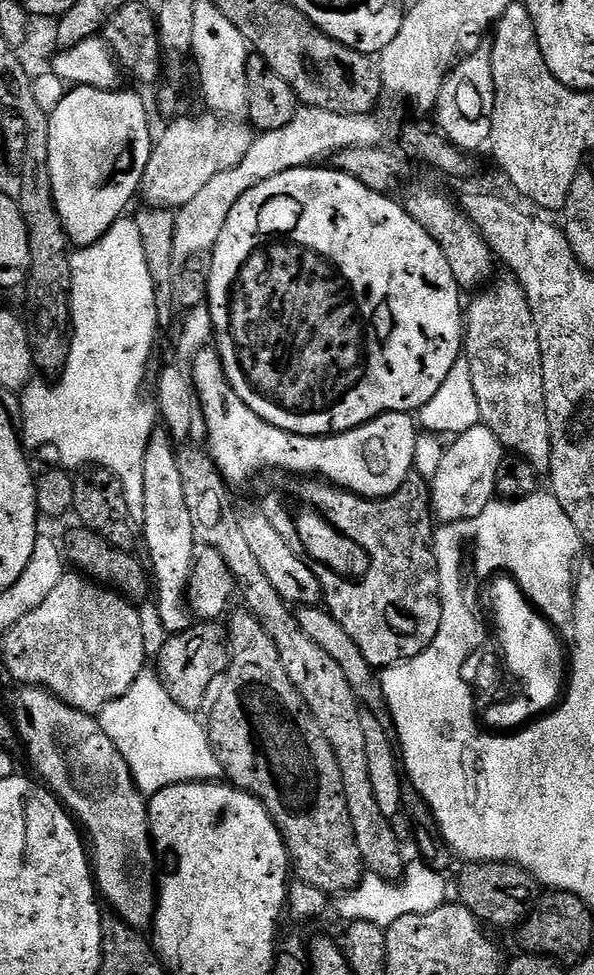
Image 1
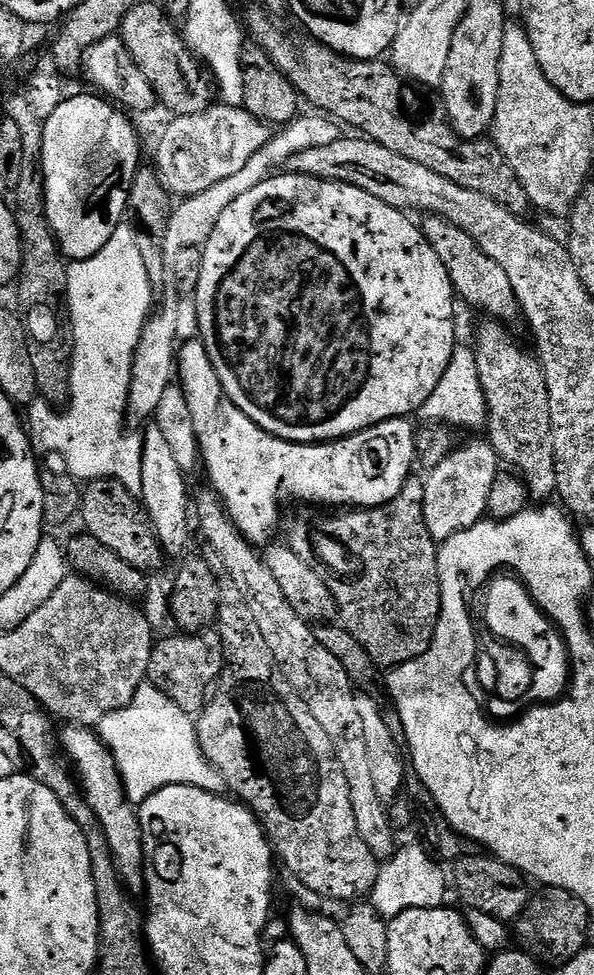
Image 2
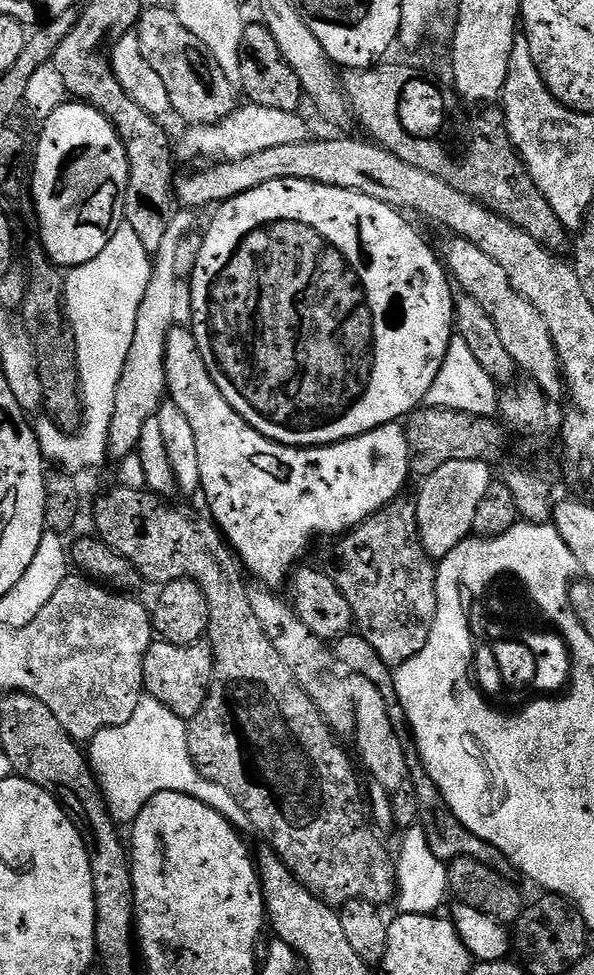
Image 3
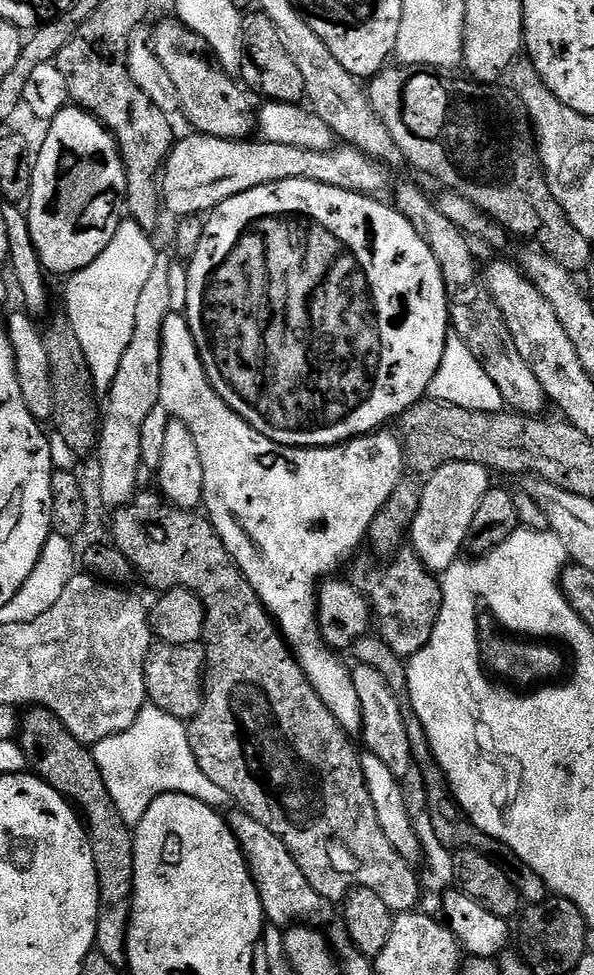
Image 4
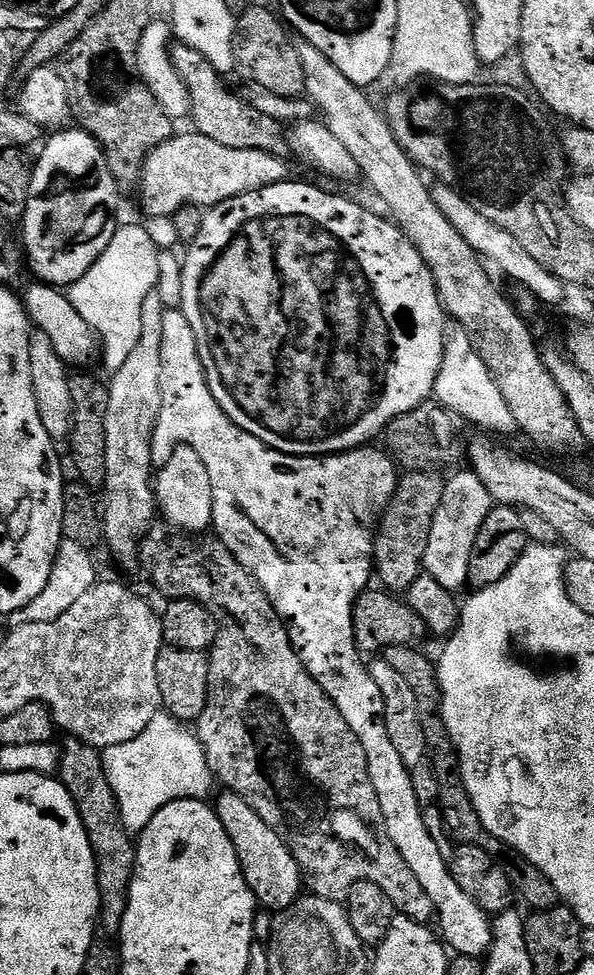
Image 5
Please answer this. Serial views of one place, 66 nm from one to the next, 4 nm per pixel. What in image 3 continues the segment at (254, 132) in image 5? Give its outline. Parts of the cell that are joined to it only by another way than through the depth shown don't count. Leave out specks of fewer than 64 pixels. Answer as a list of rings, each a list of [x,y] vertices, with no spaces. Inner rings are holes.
[[[145,7],[140,14],[140,23],[134,29],[140,40],[140,49],[144,61],[162,78],[162,92],[172,103],[172,108],[185,121],[185,125],[217,124],[224,120],[238,107],[236,96],[232,93],[233,85],[218,66],[218,62],[208,55],[206,46],[182,26],[171,7]]]

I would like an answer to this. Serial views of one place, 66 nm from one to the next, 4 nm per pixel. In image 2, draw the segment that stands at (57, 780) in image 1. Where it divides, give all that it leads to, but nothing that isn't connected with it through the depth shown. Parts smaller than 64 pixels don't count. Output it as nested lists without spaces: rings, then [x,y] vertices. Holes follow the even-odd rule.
[[[68,726],[65,729],[65,732],[59,733],[59,747],[74,769],[74,775],[80,791],[84,793],[85,802],[96,815],[100,828],[106,834],[106,842],[114,858],[114,866],[129,893],[143,893],[145,891],[144,839],[140,829],[140,814],[137,805],[128,801],[112,752],[101,742],[99,735],[91,727]]]

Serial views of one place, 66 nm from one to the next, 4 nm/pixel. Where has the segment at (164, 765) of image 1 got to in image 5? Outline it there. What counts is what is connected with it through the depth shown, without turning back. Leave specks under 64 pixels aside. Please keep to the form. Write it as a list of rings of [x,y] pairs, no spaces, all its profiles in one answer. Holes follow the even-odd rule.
[[[159,714],[132,741],[110,746],[102,752],[106,778],[110,778],[114,798],[118,798],[118,810],[128,833],[143,832],[150,818],[170,802],[207,797],[214,785],[204,747],[184,728],[187,727],[174,717]]]

